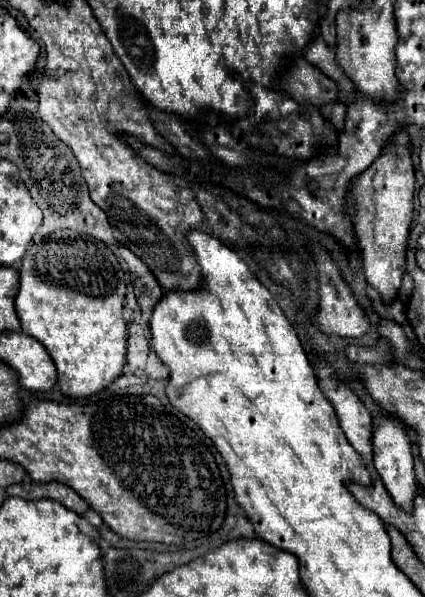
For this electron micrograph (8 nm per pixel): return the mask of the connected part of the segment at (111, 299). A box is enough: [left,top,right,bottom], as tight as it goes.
[16,230,126,396]

